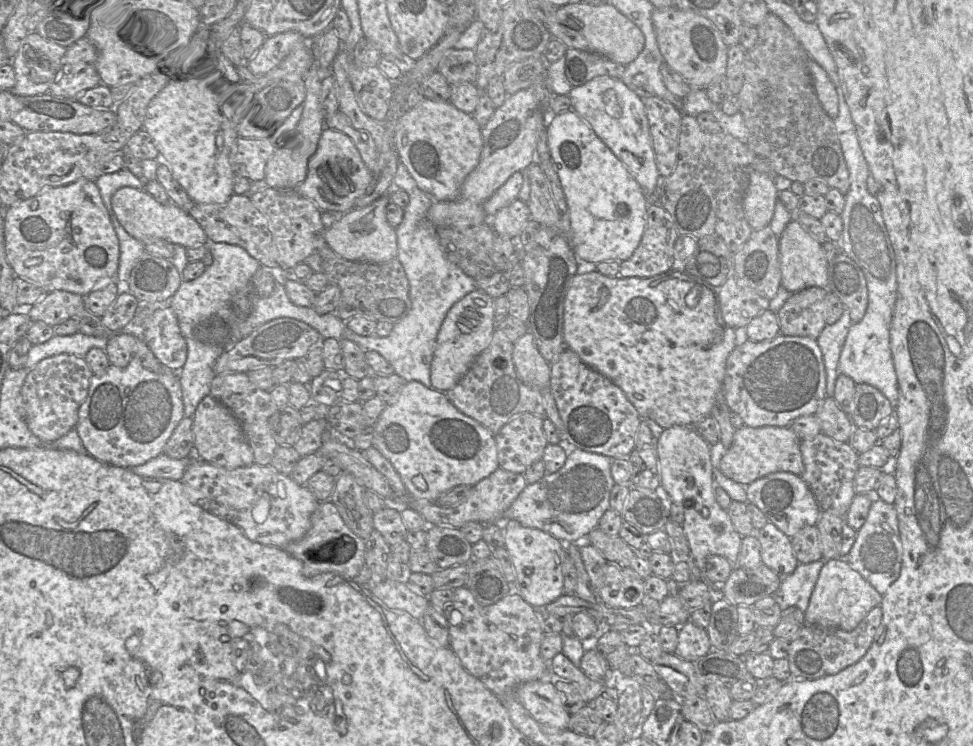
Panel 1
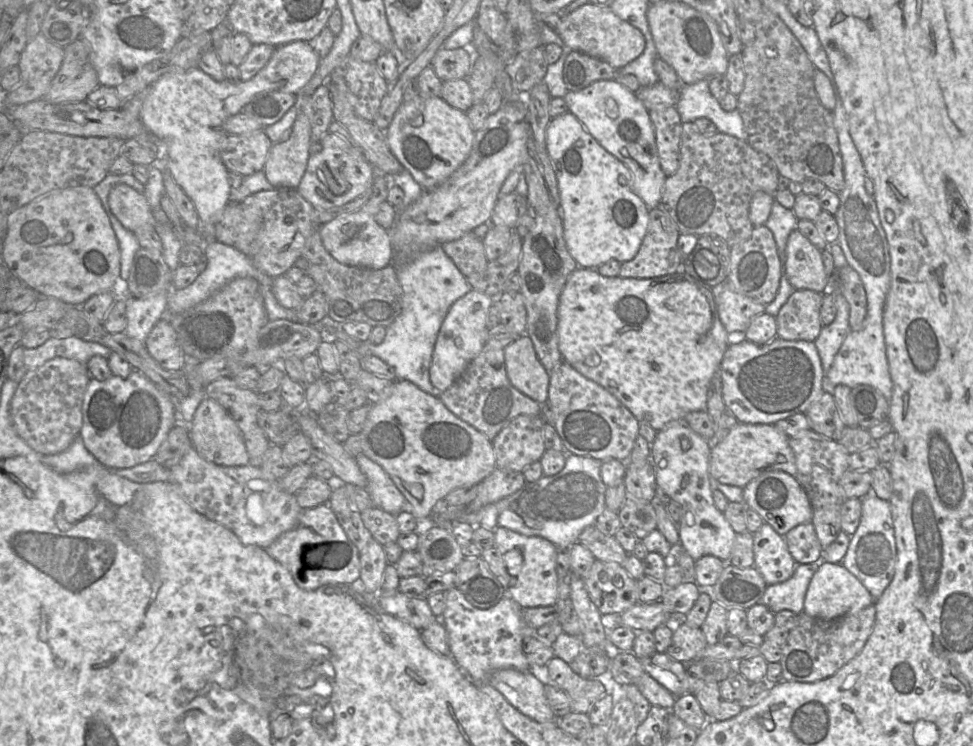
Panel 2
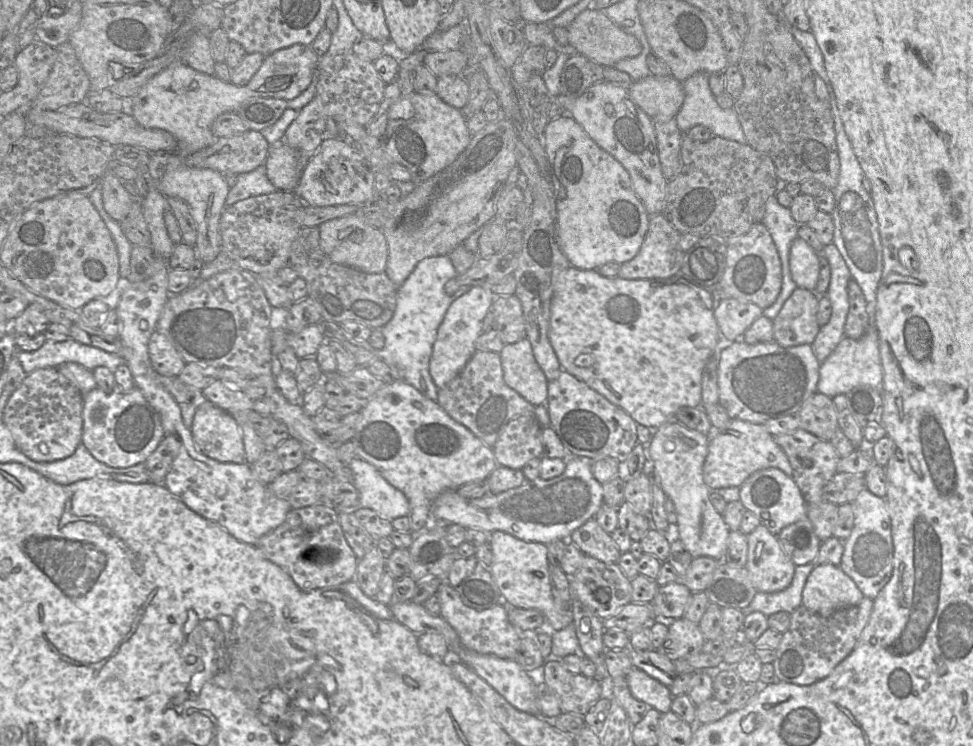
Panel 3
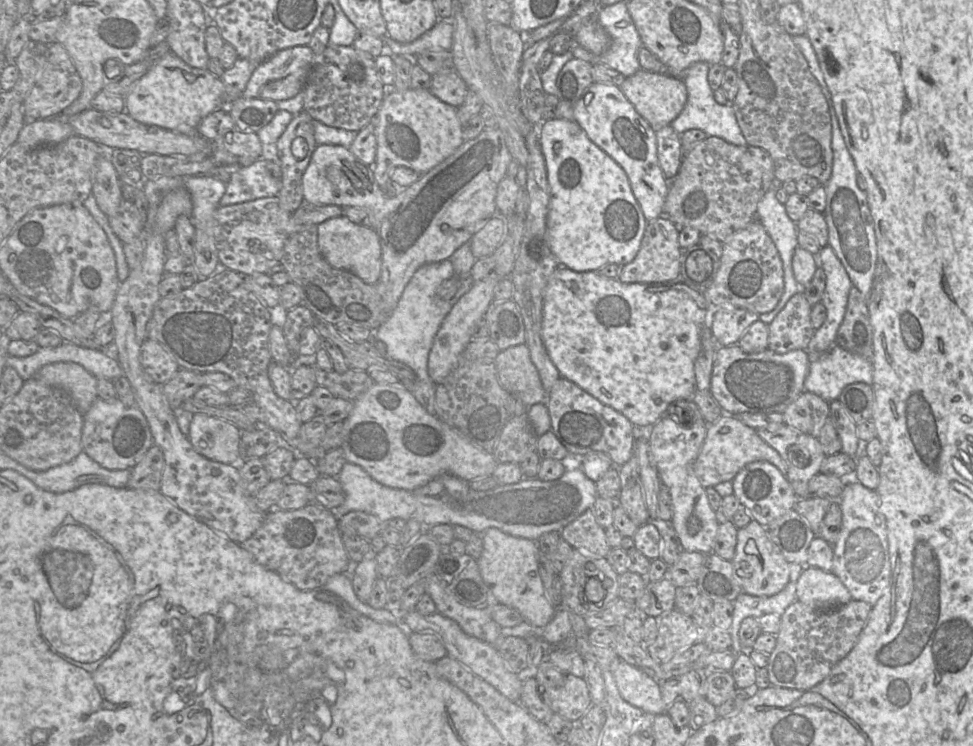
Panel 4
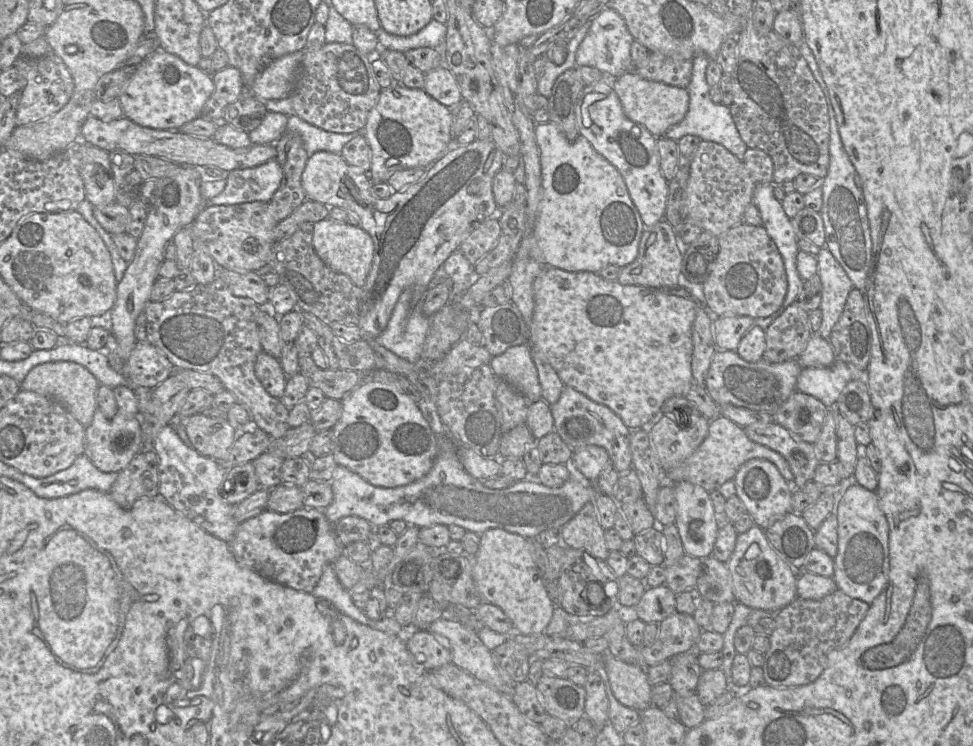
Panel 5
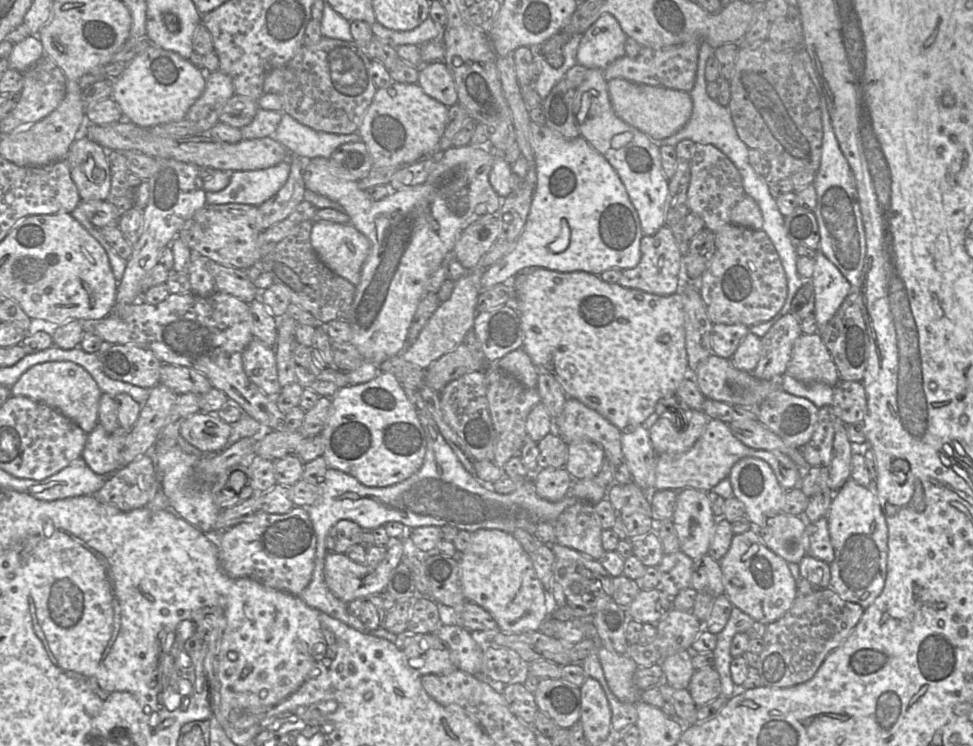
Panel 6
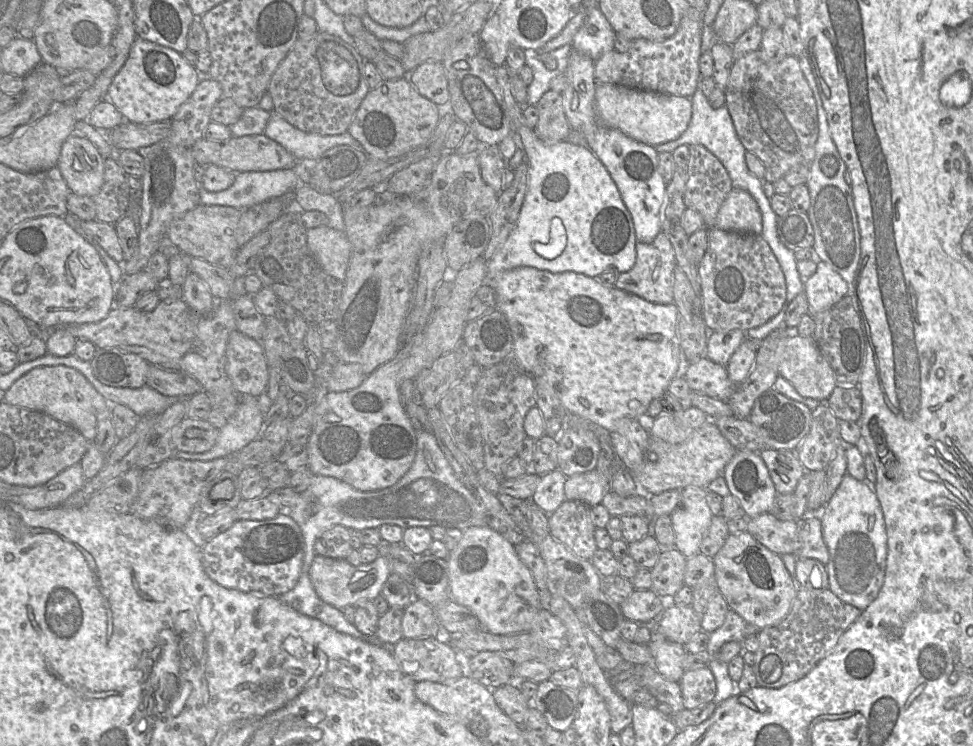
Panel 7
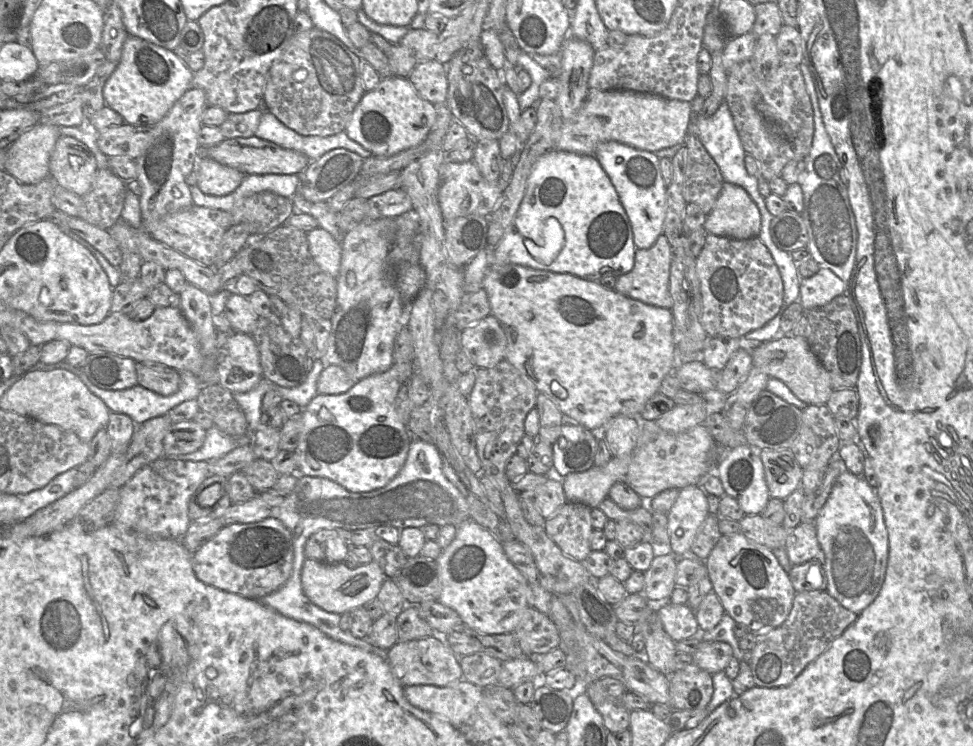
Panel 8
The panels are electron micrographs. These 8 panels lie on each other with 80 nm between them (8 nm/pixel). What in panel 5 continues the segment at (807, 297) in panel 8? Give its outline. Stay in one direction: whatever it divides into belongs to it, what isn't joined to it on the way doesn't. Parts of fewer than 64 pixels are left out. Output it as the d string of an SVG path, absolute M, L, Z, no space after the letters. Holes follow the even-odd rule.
M822 247L816 257L818 261L817 274L822 284L822 298L819 308L822 311L823 319L819 330L814 334L828 340L854 285L826 247Z

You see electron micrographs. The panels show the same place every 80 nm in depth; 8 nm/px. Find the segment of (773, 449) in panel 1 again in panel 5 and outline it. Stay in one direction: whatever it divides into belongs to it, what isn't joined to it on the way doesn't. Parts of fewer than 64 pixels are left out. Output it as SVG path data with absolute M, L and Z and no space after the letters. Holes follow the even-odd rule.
M719 415L710 420L708 434L697 450L680 465L665 472L665 481L670 484L690 482L710 492L717 490L725 482L733 480L739 468L751 459L768 460L792 485L794 477L789 464L779 453L751 441L743 427Z

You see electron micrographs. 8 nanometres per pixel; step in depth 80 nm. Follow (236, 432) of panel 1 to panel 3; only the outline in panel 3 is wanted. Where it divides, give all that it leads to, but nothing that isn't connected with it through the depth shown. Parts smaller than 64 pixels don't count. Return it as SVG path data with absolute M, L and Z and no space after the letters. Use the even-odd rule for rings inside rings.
M210 401L196 409L191 434L204 456L222 463L245 463L241 429L226 411Z

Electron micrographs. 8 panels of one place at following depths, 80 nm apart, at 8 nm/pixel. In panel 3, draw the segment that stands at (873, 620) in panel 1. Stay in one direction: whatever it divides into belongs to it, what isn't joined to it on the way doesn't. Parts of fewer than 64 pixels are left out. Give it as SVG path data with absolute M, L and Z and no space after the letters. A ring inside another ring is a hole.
M863 597L853 606L821 616L803 605L790 613L790 626L783 633L772 662L780 682L811 685L826 678L855 648L871 616L874 600Z

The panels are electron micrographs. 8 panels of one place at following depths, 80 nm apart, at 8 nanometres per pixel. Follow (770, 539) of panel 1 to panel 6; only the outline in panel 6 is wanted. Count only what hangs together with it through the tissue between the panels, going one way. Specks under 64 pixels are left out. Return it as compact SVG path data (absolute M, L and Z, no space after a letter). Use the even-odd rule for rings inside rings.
M756 528L734 535L730 548L719 561L723 574L724 595L732 605L765 625L775 622L792 607L798 594L796 580L788 562L772 552Z

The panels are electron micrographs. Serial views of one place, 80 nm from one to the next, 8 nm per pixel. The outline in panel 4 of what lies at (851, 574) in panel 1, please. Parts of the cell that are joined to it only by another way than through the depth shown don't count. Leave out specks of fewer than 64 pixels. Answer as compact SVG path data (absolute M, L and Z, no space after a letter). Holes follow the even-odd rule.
M806 568L797 583L797 599L803 604L816 607L826 604L845 604L852 596L833 572L819 568Z

